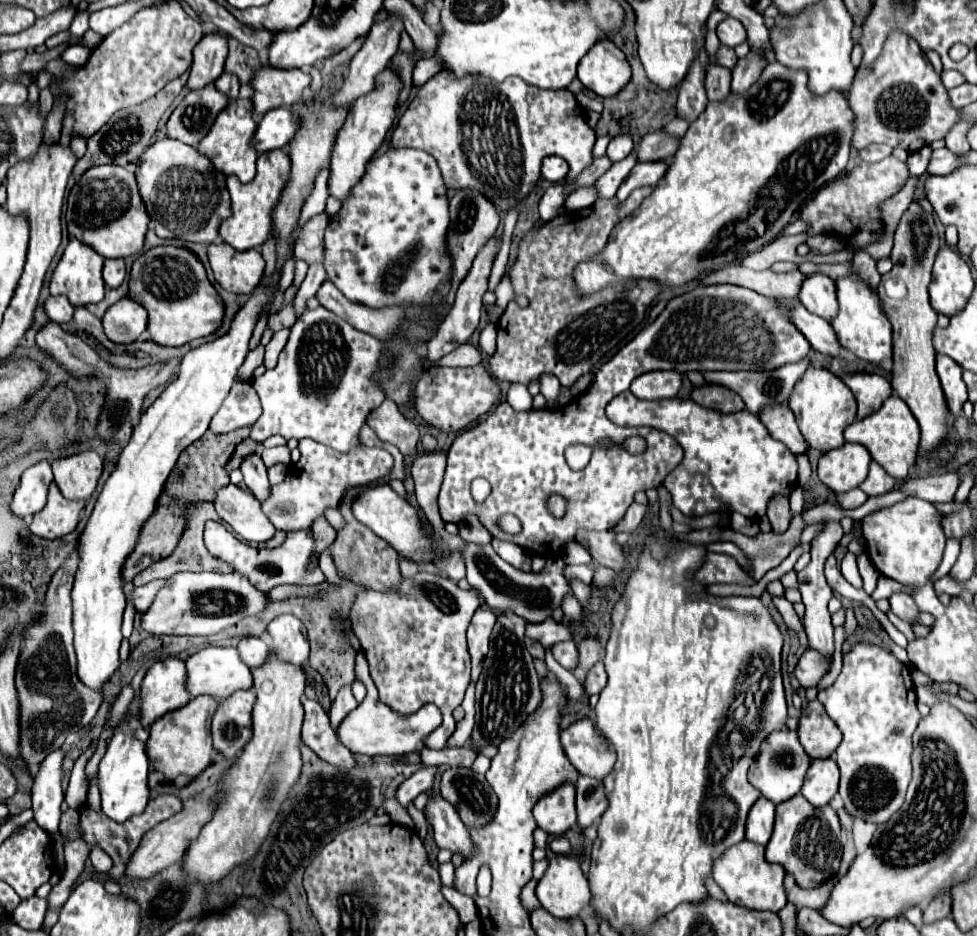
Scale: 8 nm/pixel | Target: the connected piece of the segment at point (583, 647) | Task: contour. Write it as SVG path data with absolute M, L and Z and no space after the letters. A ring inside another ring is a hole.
M587 637L587 639L579 641L579 665L577 665L577 669L573 671L573 675L583 683L587 671L589 671L597 661L601 661L601 657L603 657L603 651L601 651L601 643L599 643L597 639Z

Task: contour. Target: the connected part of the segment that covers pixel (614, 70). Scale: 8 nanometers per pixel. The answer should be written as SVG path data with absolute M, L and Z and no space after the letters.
M601 39L579 61L577 77L599 97L615 97L629 83L631 67L623 51L611 39Z

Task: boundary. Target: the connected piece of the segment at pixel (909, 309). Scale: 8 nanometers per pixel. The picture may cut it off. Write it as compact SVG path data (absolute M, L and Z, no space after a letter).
M913 201L901 215L895 231L895 245L891 251L893 269L883 275L879 297L881 309L893 325L893 391L909 405L911 413L921 427L921 451L935 449L947 435L951 417L945 405L945 395L935 371L933 331L937 327L937 315L929 303L927 285L931 283L931 267L939 251L939 235L933 221L933 213L927 213L923 203Z

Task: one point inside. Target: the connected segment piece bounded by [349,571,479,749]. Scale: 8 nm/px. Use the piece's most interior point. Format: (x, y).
(417, 652)

